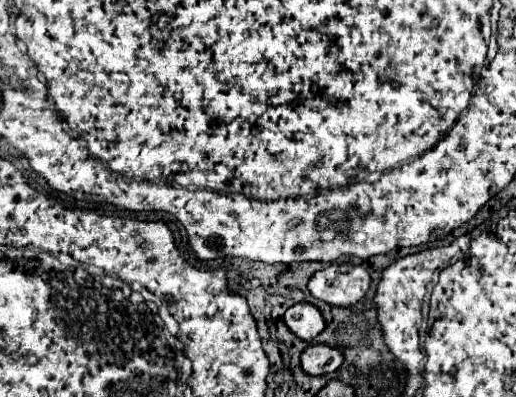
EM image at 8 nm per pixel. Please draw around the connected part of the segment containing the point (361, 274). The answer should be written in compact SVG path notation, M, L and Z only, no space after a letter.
M328 265L312 275L308 291L328 305L346 307L358 303L370 287L370 275L362 265Z

